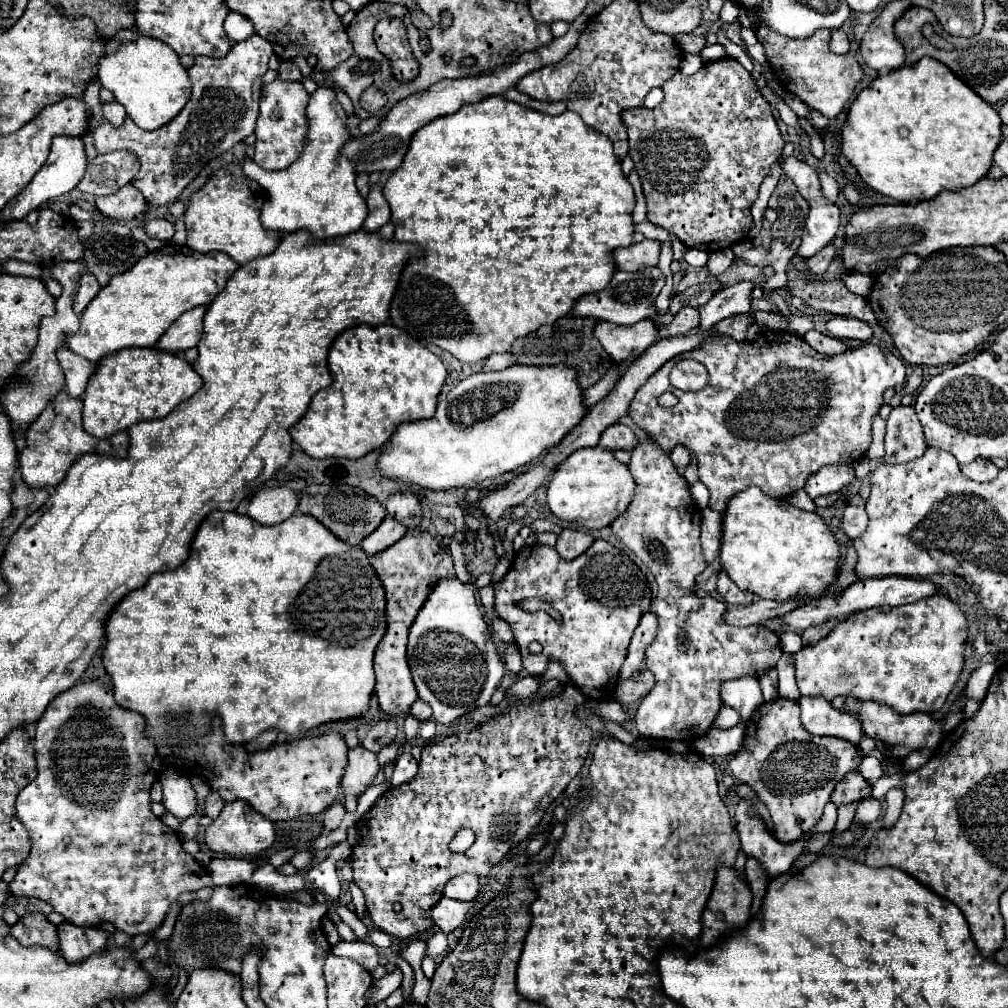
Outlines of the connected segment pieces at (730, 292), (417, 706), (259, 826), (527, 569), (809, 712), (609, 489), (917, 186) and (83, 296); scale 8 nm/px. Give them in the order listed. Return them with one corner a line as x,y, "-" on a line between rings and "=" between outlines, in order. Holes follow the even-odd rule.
740,281
716,293
704,307
700,307
702,319
700,319
698,329
708,331
720,319
726,319
734,313
748,313
750,303
752,303
752,291
754,291
752,281
=
418,699
418,701
412,705
410,713
412,713
418,721
428,721
428,719
432,717
432,707
430,707
428,703
424,703
422,699
=
232,801
226,803
224,811
206,829
206,845
216,853
230,853
232,857
244,857
246,853
260,853
274,843
274,825
258,815
248,803
=
604,539
594,541
586,553
582,553
580,557
576,557
572,561
562,559
554,547
528,545
528,547
522,547
520,551
516,551
510,571
498,583
494,583
494,609
496,609
498,617
502,617
510,625
510,629
516,637
516,645
522,653
524,669
530,675
542,677
548,667
548,661
554,657
566,667
570,681
586,697
602,703
602,701
608,701
614,697
620,667
626,659
628,643
632,639
634,629
638,627
642,613
646,611
646,607
650,603
650,597
644,593
644,589
650,589
650,587
646,583
644,573
638,569
638,565
624,551
616,549
614,545
610,545
-
526,597
538,597
544,603
548,603
548,607
544,611
528,613
520,607
520,601
-
532,641
538,641
542,645
540,653
532,653
528,649
528,645
=
800,697
800,721
804,729
812,735
840,737
850,743
858,743
864,733
860,733
860,721
854,715
836,711
826,699
820,697
=
602,447
574,451
564,463
558,465
548,483
548,507
564,521
582,523
588,529
602,529
628,509
634,495
634,479
624,463
612,451
=
924,57
914,65
904,65
874,79
852,103
842,137
842,153
850,159
868,187
902,203
920,203
934,199
940,191
964,189
984,179
1002,139
1002,121
998,111
952,75
944,63
=
82,273
80,277
80,289
78,295
74,299
74,313
80,317
84,313
84,309
88,307
88,303
98,295
100,285
96,283
96,279
90,273

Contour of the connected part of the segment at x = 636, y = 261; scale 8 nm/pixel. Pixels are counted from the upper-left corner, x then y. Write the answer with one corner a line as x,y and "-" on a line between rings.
650,239
614,251
614,259
620,271
640,271
646,267
654,267
658,265
658,257
660,257
660,241

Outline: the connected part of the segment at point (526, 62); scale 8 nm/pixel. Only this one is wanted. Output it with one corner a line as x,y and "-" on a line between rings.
582,13
576,21
570,23
570,29
564,37
552,39
552,43
548,47
540,47
540,51
528,51
528,55
520,55
520,59
516,59
516,63
512,63
508,67
500,67
500,71
488,71
488,75
472,75
472,77
462,77
462,79
444,79
440,83
434,83
428,91
416,93
416,95
396,103
396,107
392,107
392,111
380,123
380,131
368,135
368,137
360,137
360,139
352,137
346,143
346,147
342,149
342,153
356,163
358,173
396,171
410,147
412,135
420,127
424,127
426,123
430,123
438,117
454,113
462,105
478,103
478,101
482,101
486,97
494,97
494,95
504,95
508,89
512,89
518,83
520,77
532,73
534,69
558,63
560,59
564,59
564,55
568,55
568,51
572,51
572,47
576,47
586,23
588,23
588,17

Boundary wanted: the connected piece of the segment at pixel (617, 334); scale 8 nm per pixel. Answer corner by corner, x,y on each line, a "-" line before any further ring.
648,319
634,325
614,325
602,321
596,325
596,337
614,361
638,357
660,339
656,325

